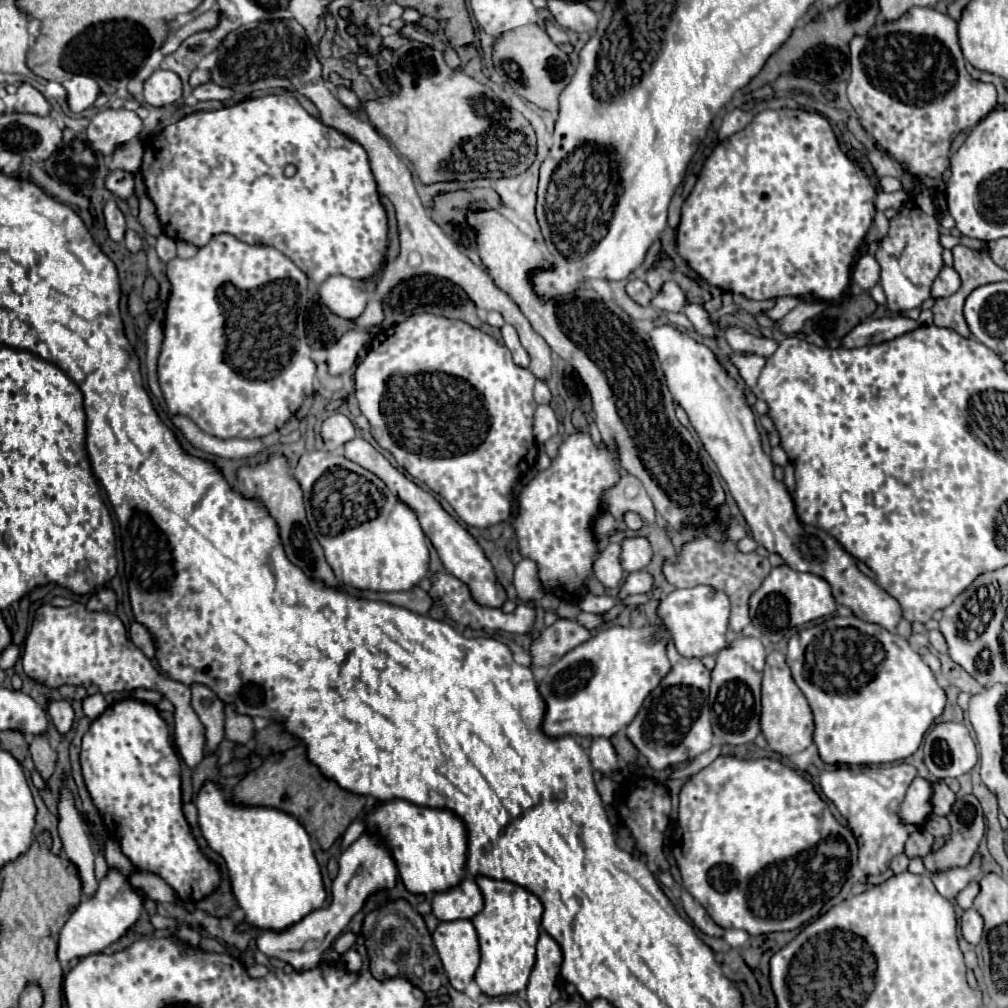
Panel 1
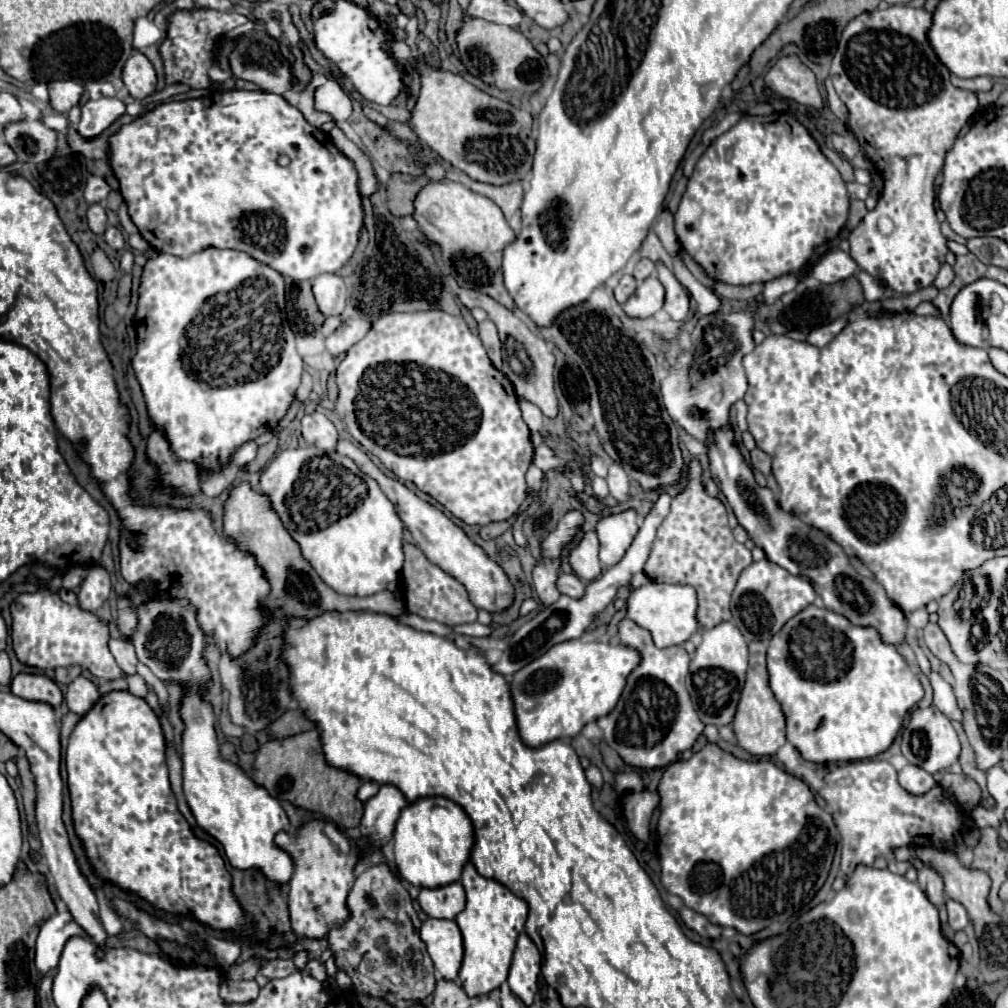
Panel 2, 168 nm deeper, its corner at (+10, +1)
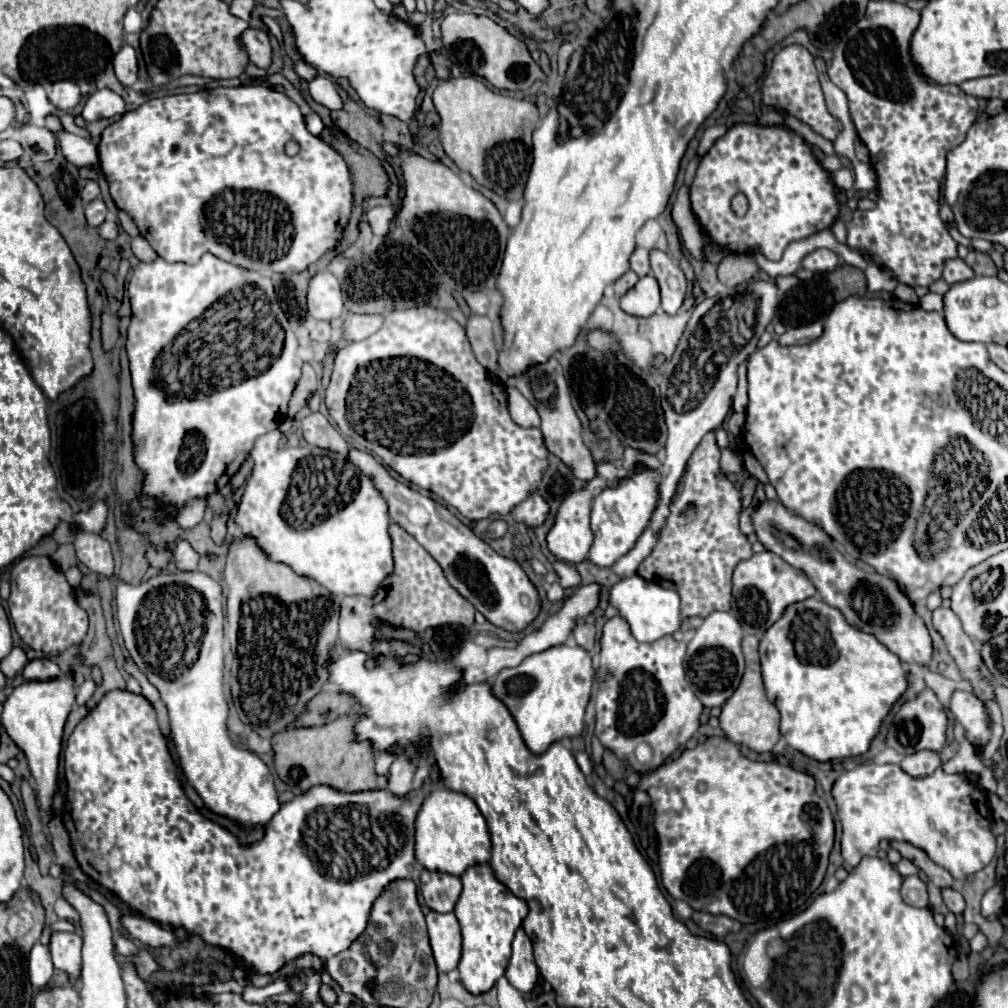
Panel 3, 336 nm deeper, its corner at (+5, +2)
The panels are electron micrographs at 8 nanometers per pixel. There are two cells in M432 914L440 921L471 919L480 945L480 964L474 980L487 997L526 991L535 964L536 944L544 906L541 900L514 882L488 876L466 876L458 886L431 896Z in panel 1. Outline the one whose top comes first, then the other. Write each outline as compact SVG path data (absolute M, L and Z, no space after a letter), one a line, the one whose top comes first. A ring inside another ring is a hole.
M483 875L474 879L484 901L483 910L471 919L480 945L480 964L474 980L487 997L522 994L535 964L544 906L535 894L509 880L494 880Z
M466 876L458 886L431 896L432 914L440 921L473 919L483 910L484 901L472 876Z

